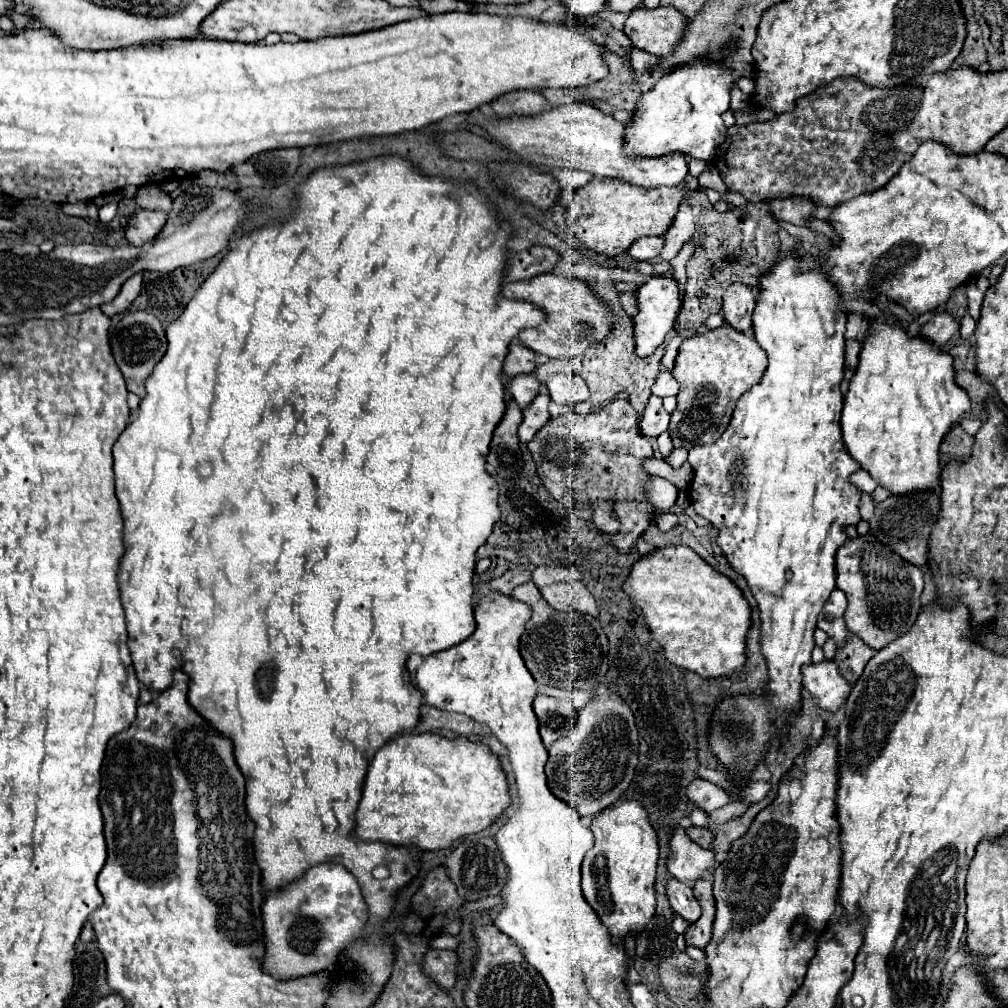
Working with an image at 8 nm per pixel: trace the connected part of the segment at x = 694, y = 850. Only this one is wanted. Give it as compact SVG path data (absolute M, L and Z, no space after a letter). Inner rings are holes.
M678 828L670 840L670 856L668 856L668 872L686 882L694 884L716 870L716 858L712 850L706 850L692 842L684 828Z

